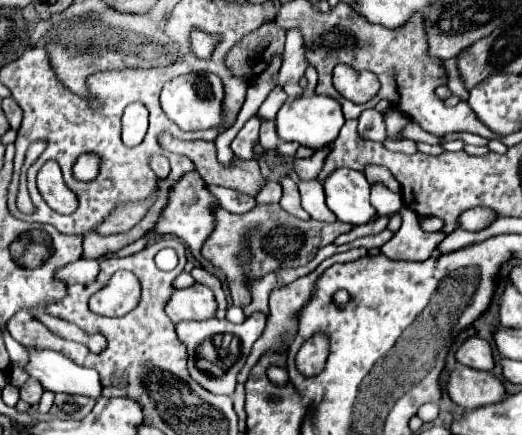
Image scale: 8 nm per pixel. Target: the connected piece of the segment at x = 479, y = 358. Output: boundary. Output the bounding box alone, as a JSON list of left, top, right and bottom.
[457,337,495,371]

